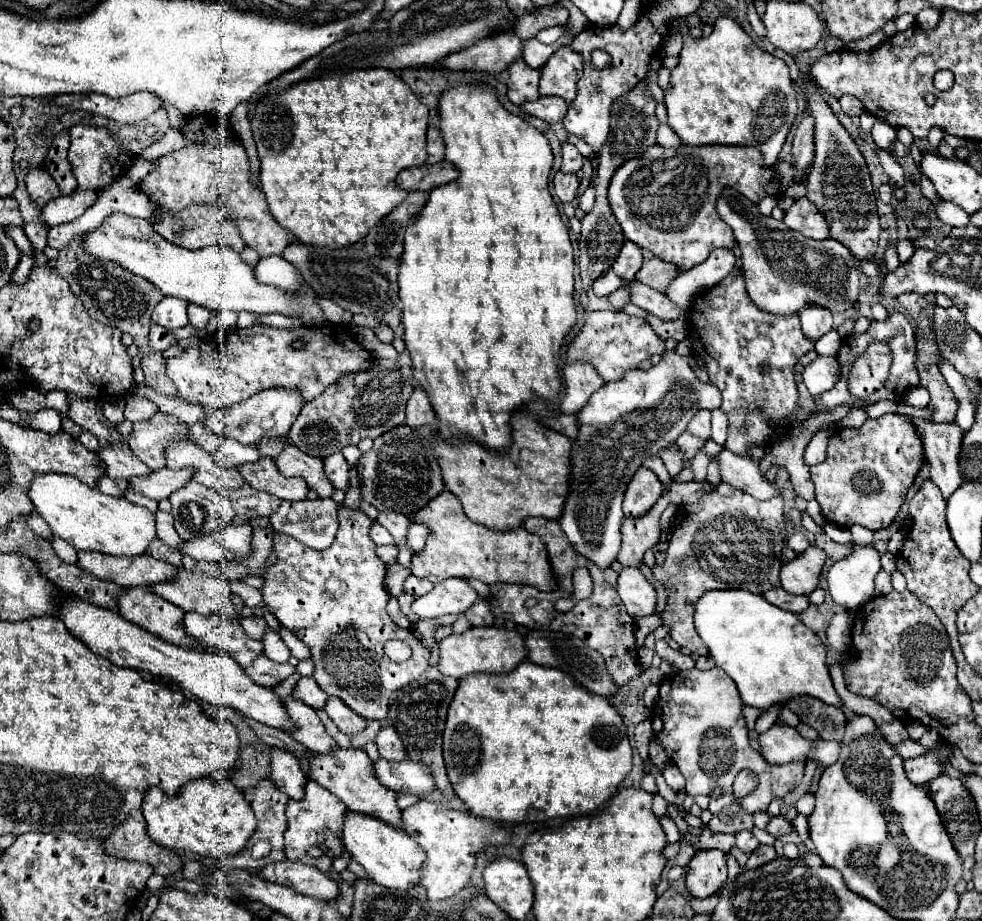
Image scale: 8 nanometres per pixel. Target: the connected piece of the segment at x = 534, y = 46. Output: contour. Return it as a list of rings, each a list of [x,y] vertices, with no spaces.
[[[566,23],[564,25],[565,34],[557,40],[553,45],[545,45],[540,43],[537,39],[529,39],[523,41],[522,58],[532,68],[543,68],[543,64],[547,62],[547,58],[556,52],[560,47],[571,44],[572,34]]]

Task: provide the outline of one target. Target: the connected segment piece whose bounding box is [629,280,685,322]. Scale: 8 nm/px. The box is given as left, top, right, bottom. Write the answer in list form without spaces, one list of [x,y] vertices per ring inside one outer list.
[[[629,282],[631,288],[631,302],[643,310],[647,310],[649,314],[661,318],[661,320],[679,320],[683,318],[683,310],[677,310],[677,306],[673,306],[673,302],[669,302],[669,298],[641,282]]]

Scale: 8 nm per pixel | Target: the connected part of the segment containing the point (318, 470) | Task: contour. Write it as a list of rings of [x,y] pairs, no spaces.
[[[287,446],[281,456],[275,460],[277,468],[285,476],[299,476],[307,482],[311,490],[321,494],[319,498],[331,498],[333,496],[333,484],[323,472],[323,460],[321,458],[311,458],[309,454],[301,454],[295,446]]]

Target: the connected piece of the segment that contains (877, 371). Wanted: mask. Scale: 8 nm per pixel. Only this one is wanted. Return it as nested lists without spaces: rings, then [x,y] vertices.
[[[881,342],[871,344],[851,368],[849,392],[855,398],[867,398],[869,394],[873,394],[883,386],[889,374],[889,366],[891,366],[891,352],[887,344]]]

